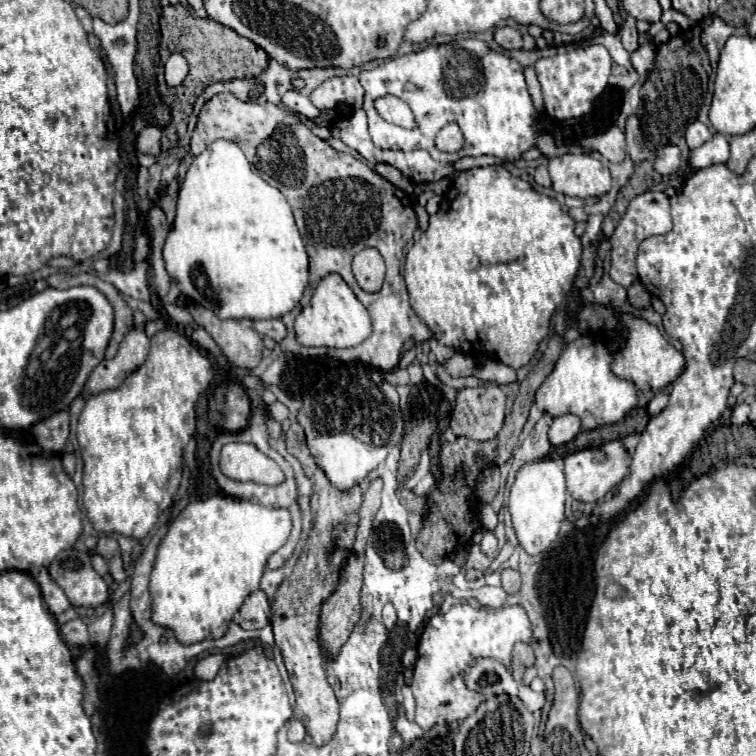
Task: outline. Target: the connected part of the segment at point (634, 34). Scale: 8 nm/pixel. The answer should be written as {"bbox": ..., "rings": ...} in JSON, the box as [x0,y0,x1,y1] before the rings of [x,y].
{"bbox":[622,15,638,51],"rings":[[[632,15],[626,17],[622,25],[622,45],[626,51],[634,51],[638,47],[638,31],[636,31],[636,19]]]}

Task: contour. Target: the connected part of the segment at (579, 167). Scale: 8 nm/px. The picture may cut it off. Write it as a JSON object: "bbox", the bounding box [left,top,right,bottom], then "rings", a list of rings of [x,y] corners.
{"bbox":[548,155,612,197],"rings":[[[562,155],[548,163],[552,189],[570,197],[602,197],[612,187],[608,167],[592,155]]]}

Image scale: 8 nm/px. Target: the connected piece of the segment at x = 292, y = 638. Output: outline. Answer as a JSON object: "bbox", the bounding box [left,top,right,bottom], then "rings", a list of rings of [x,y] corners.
{"bbox":[272,423,362,747],"rings":[[[298,423],[290,425],[290,429],[284,433],[286,439],[286,451],[296,457],[304,469],[304,475],[314,479],[312,495],[310,495],[310,507],[312,507],[312,531],[308,533],[306,547],[302,549],[292,573],[282,581],[278,587],[272,607],[272,629],[278,649],[282,651],[284,665],[288,669],[294,693],[296,693],[296,705],[294,705],[294,717],[300,719],[316,747],[326,745],[332,735],[336,733],[338,725],[338,701],[332,691],[332,687],[326,681],[326,665],[322,647],[318,641],[318,615],[320,605],[330,593],[336,589],[342,563],[350,555],[350,547],[356,533],[358,523],[358,509],[362,503],[362,491],[360,487],[354,487],[352,491],[340,495],[336,491],[324,471],[316,467],[302,433],[302,427]]]}

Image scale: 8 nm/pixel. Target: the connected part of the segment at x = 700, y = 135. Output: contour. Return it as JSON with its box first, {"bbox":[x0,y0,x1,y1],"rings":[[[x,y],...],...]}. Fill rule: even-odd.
{"bbox":[686,121,712,149],"rings":[[[700,121],[692,123],[692,125],[688,127],[688,131],[686,131],[686,143],[688,143],[690,149],[696,149],[696,147],[704,145],[710,137],[712,137],[710,129],[708,129],[704,123],[700,123]]]}

